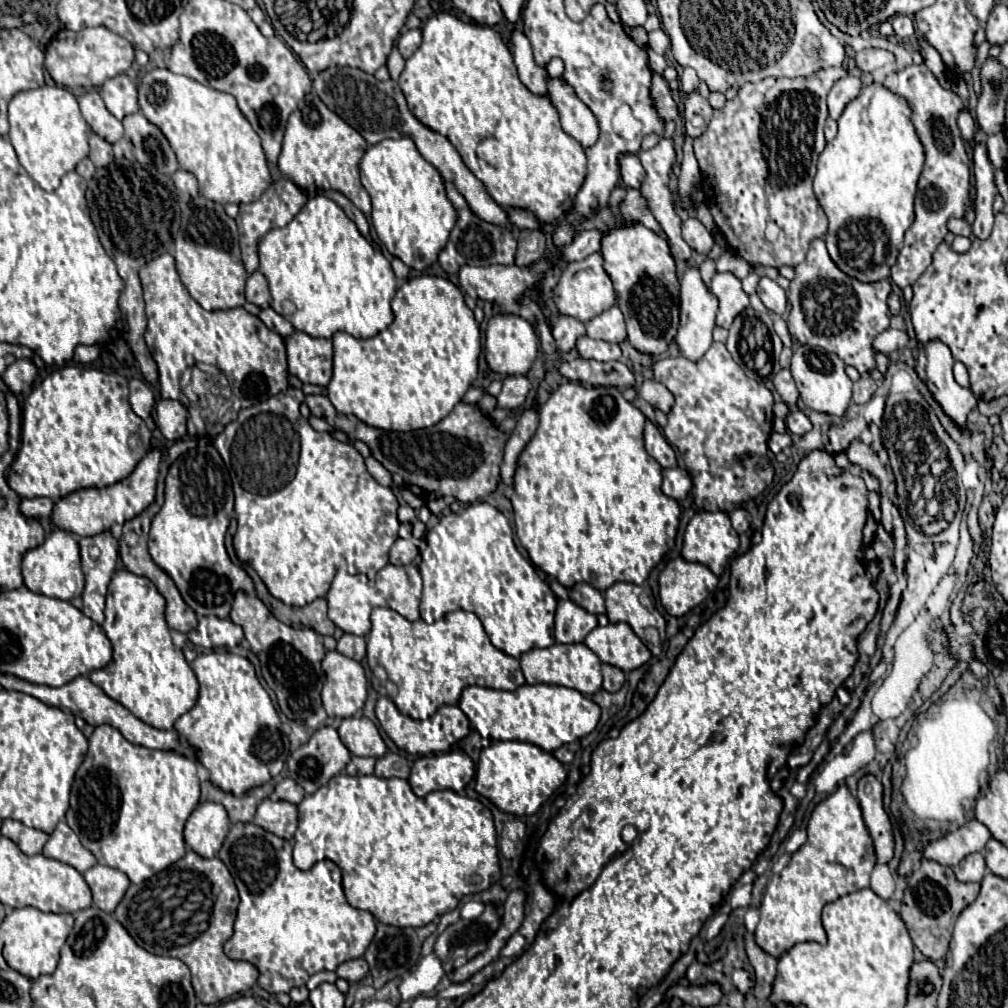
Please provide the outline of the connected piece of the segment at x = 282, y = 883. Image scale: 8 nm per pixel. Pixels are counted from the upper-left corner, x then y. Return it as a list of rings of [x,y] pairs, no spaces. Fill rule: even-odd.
[[[234,823],[230,827],[230,833],[226,835],[224,839],[224,845],[222,849],[218,851],[218,857],[222,859],[222,863],[228,867],[228,871],[232,873],[234,877],[234,883],[240,891],[240,905],[238,905],[238,915],[236,915],[236,923],[234,923],[234,935],[226,941],[224,945],[224,953],[230,957],[230,959],[240,959],[240,961],[248,961],[252,965],[258,967],[260,971],[260,979],[258,983],[268,991],[268,993],[288,993],[292,987],[302,987],[306,985],[308,977],[318,973],[318,971],[336,971],[336,967],[342,963],[342,961],[348,961],[348,959],[356,959],[356,957],[362,957],[364,951],[366,951],[366,945],[370,945],[372,937],[376,933],[376,920],[372,913],[368,911],[360,911],[360,909],[354,909],[346,897],[344,897],[344,890],[342,886],[342,871],[338,869],[336,863],[332,863],[330,859],[323,860],[316,863],[310,871],[302,871],[298,869],[294,863],[292,863],[292,841],[288,839],[282,839],[254,823]]]

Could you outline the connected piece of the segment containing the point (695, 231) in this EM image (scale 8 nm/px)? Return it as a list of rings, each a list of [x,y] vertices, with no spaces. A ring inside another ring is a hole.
[[[688,219],[682,223],[682,237],[684,241],[698,253],[708,255],[708,251],[714,247],[712,233],[698,221],[698,219]]]

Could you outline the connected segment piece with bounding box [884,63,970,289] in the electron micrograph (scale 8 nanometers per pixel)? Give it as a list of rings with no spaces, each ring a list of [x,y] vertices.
[[[924,63],[910,65],[898,73],[888,75],[884,79],[884,85],[910,101],[914,127],[926,149],[926,163],[918,181],[920,191],[916,193],[916,219],[906,231],[904,247],[898,255],[896,265],[892,267],[892,281],[904,289],[906,285],[914,285],[916,279],[932,263],[932,253],[948,233],[948,219],[962,219],[966,215],[966,209],[970,207],[970,159],[956,125],[956,117],[964,103],[952,89],[944,89]]]

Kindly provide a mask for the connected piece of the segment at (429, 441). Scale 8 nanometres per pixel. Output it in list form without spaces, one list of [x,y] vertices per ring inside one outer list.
[[[458,403],[440,423],[428,427],[428,429],[418,429],[418,431],[408,431],[408,433],[398,433],[398,431],[382,431],[376,427],[370,427],[356,417],[344,417],[346,421],[346,433],[352,439],[360,439],[370,447],[370,453],[374,459],[378,459],[390,473],[398,473],[404,479],[404,485],[418,495],[424,501],[438,499],[452,495],[462,503],[474,503],[486,495],[490,495],[498,481],[500,481],[500,463],[504,455],[504,445],[508,435],[496,429],[486,415],[478,409],[478,405],[466,405]]]

